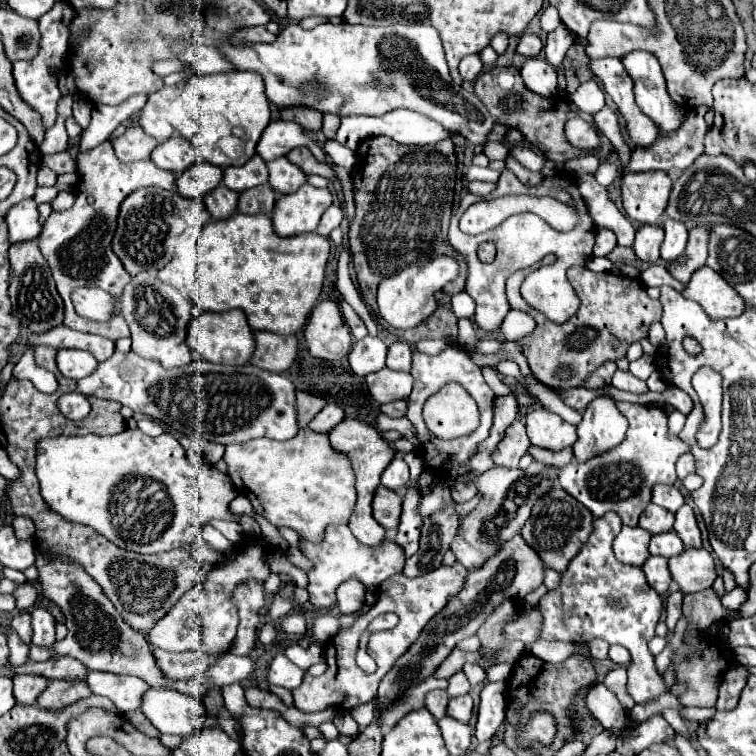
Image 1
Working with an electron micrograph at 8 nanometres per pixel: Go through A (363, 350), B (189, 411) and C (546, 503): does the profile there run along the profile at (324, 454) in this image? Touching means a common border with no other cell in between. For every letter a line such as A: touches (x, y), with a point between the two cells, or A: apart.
A: apart
B: touches (265, 437)
C: apart

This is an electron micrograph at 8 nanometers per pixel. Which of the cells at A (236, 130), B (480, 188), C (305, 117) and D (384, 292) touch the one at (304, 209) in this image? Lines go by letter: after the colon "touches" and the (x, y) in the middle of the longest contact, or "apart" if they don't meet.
A: apart
B: apart
C: apart
D: apart

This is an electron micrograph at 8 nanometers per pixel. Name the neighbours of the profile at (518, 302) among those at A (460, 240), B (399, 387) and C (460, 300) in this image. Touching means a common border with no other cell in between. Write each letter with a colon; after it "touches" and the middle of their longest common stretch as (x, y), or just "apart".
A: touches (505, 285)
B: apart
C: apart

